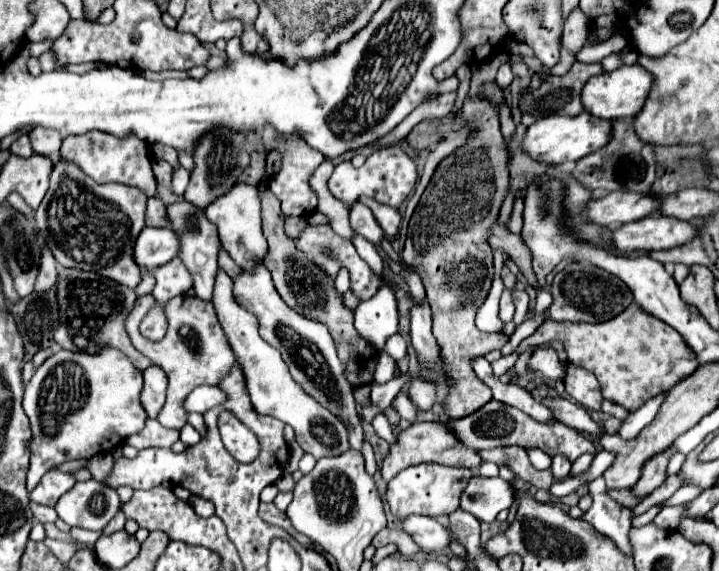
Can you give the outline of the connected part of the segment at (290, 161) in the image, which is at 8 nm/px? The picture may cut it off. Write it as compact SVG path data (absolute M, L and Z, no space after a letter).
M270 126L264 128L264 140L266 140L266 144L268 144L270 148L278 150L278 152L284 156L280 172L274 174L274 176L270 178L270 184L268 184L270 190L272 190L272 194L274 194L274 196L280 200L280 204L282 204L282 214L286 214L286 216L298 216L298 214L312 212L312 208L316 208L316 196L314 196L314 192L308 188L308 178L310 178L312 172L324 162L324 156L322 156L318 150L310 148L300 136L290 136L290 138L278 136Z

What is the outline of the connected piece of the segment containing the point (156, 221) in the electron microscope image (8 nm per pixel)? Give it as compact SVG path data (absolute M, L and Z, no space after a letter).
M156 198L148 200L146 226L170 226L168 216L166 216L166 206L160 200L156 200Z

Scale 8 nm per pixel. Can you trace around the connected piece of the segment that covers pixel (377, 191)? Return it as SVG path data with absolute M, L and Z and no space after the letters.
M390 146L372 152L360 168L354 168L350 162L340 162L334 168L334 174L328 180L328 188L346 206L352 206L358 196L376 198L376 202L386 206L400 206L400 202L410 194L416 184L416 164L410 162L408 154L400 146Z

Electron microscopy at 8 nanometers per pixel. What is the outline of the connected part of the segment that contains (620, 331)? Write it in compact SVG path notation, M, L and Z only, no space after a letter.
M630 304L616 318L600 324L544 322L530 338L522 340L520 346L528 350L530 346L542 346L550 340L560 340L570 362L596 374L602 396L614 404L620 404L628 412L634 412L650 398L668 392L698 368L696 354L688 350L684 338L680 338L680 334L676 334L676 330L668 324L642 312L636 304Z

